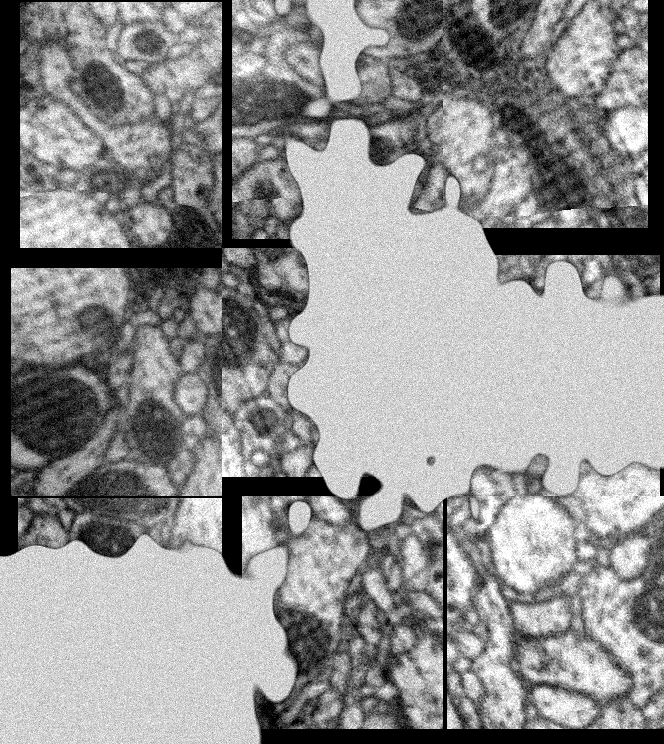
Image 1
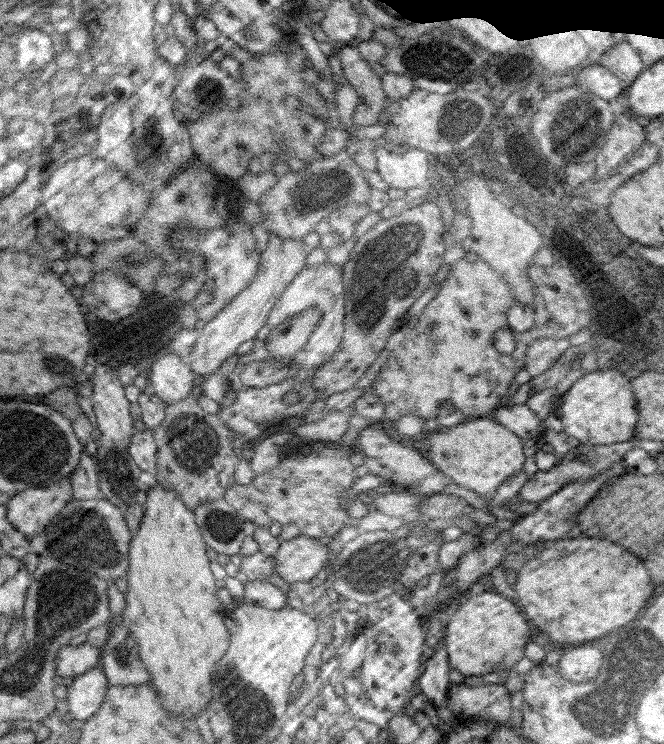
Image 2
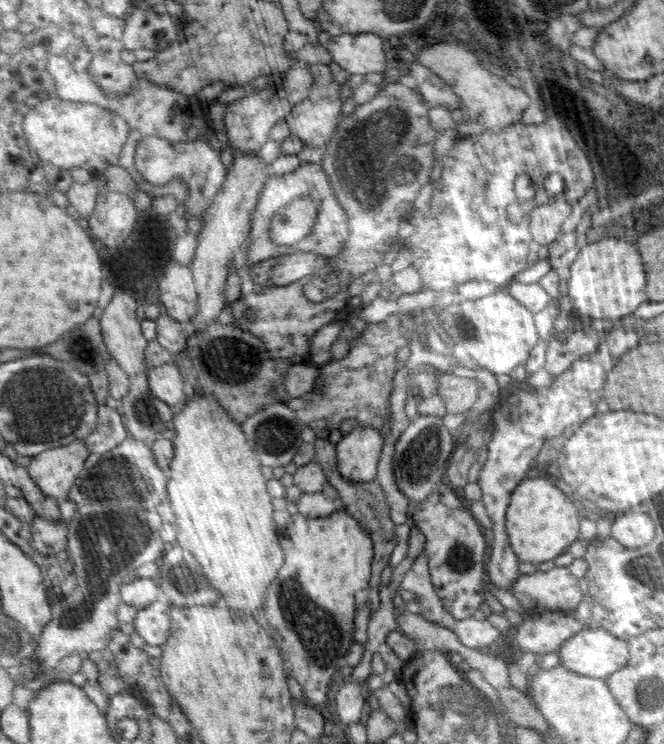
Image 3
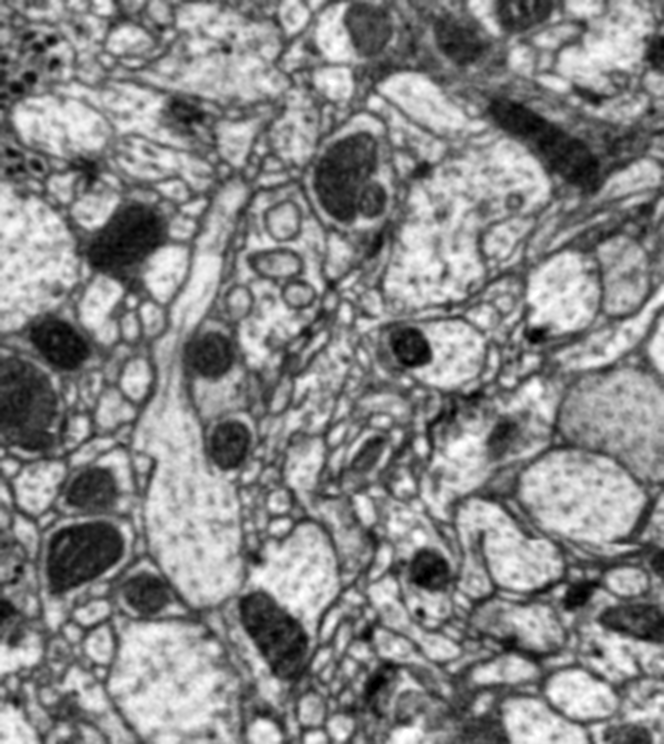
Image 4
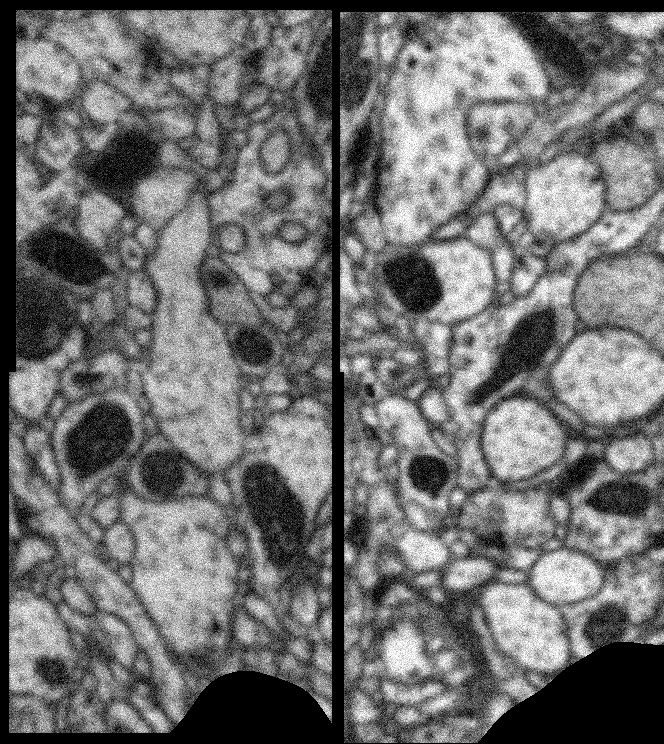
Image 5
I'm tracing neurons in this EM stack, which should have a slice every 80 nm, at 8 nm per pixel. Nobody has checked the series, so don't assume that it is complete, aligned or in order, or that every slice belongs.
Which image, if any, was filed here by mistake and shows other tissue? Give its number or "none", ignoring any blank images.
none

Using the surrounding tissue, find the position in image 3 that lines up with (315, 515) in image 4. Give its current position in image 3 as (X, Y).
(347, 497)

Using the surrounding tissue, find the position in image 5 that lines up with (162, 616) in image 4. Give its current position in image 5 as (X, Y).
(175, 500)

